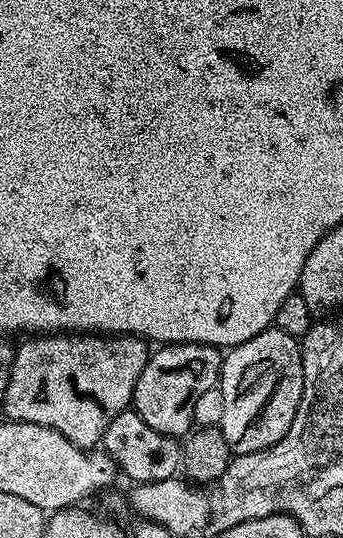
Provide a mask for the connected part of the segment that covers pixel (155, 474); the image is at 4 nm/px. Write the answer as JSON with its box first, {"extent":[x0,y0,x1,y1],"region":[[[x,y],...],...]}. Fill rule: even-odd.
{"extent":[101,410,183,484],"region":[[[132,410],[120,412],[111,418],[111,426],[107,426],[101,444],[117,464],[120,475],[126,476],[133,484],[174,479],[183,464],[183,448],[178,437],[151,430],[151,426],[147,426],[147,422],[143,422],[143,418],[139,418],[139,414]]]}

